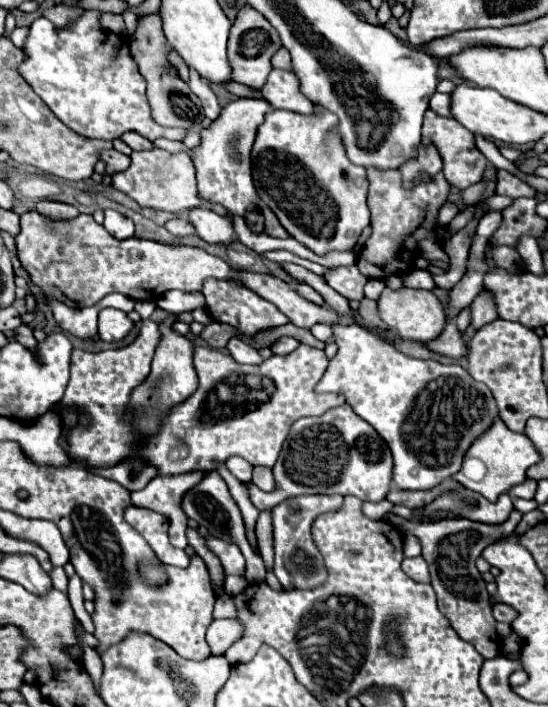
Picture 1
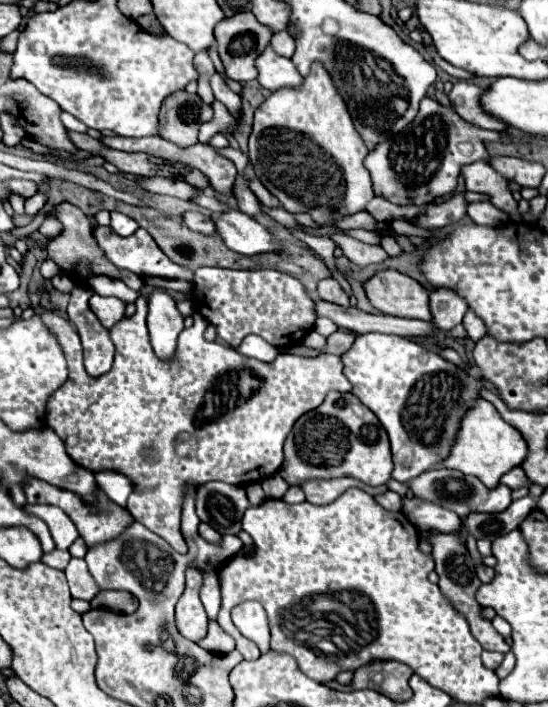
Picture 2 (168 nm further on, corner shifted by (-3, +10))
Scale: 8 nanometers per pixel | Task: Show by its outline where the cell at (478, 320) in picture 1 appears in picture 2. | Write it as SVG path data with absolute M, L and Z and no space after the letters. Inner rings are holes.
M467 310L463 318L463 326L467 328L467 336L471 340L479 340L483 338L483 334L487 334L487 328L483 328L483 320L479 320L479 316L473 316L471 310Z

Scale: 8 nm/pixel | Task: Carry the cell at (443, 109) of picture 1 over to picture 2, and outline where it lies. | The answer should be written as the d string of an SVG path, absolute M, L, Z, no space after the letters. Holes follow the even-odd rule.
M457 82L457 84L453 84L453 90L447 96L463 120L467 120L479 128L485 128L485 130L499 130L499 132L505 130L507 126L501 120L497 120L481 110L481 106L479 106L481 92L483 92L483 88L479 88L475 84Z

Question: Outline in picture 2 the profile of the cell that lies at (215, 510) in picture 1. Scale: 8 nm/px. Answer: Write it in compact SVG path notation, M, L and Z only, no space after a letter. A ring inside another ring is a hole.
M207 482L197 488L197 516L221 534L239 534L241 518L249 508L243 486L227 482Z

